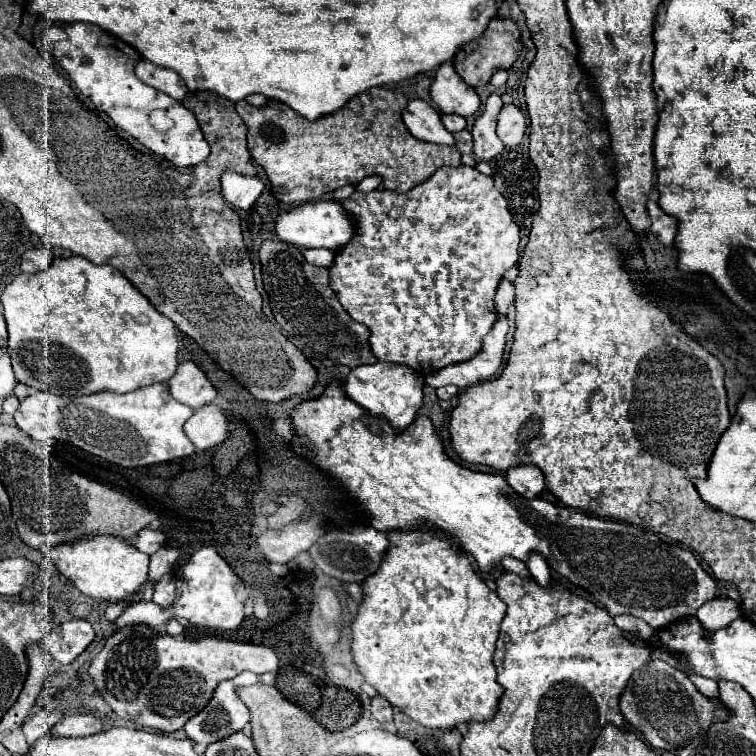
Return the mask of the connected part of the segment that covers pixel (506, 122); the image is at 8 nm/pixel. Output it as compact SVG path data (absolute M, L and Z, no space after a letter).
M504 104L498 116L498 138L506 146L516 146L522 142L526 132L526 118L516 104Z

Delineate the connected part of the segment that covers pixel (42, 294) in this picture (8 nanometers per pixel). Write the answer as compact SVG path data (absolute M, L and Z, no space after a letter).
M82 256L52 260L40 274L18 274L2 294L2 314L8 324L8 354L16 380L34 390L60 396L86 396L98 392L126 394L142 386L170 380L178 366L174 322L160 314L114 266L96 266Z

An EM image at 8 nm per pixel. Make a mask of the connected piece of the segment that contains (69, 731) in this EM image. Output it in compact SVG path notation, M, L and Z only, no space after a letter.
M78 712L72 716L64 716L54 728L52 734L58 738L84 738L102 732L102 722L88 714L88 712Z

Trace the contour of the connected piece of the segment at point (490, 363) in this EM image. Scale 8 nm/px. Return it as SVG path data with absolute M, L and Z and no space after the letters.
M502 314L498 316L490 334L486 334L486 338L482 340L482 354L474 356L468 362L446 366L444 370L426 376L426 384L432 388L440 388L448 384L454 384L458 388L470 388L472 384L490 380L502 364L506 332L508 332L508 318Z

